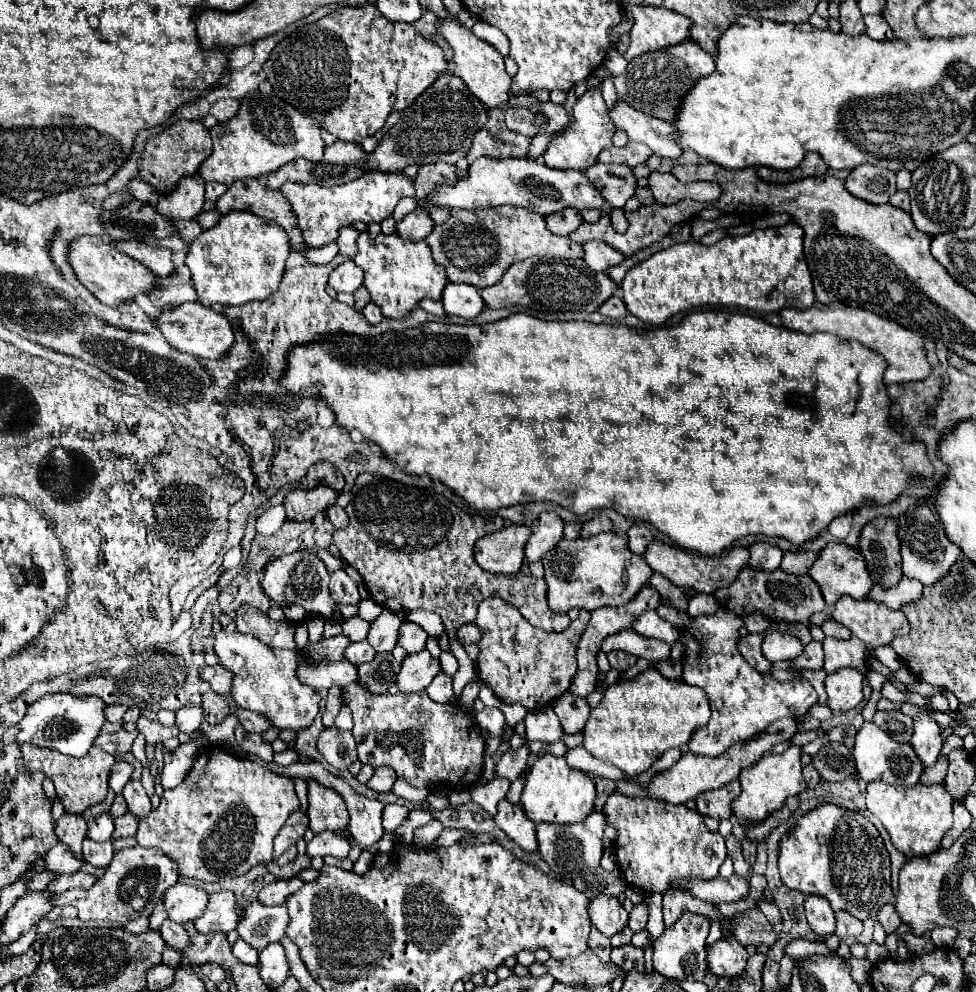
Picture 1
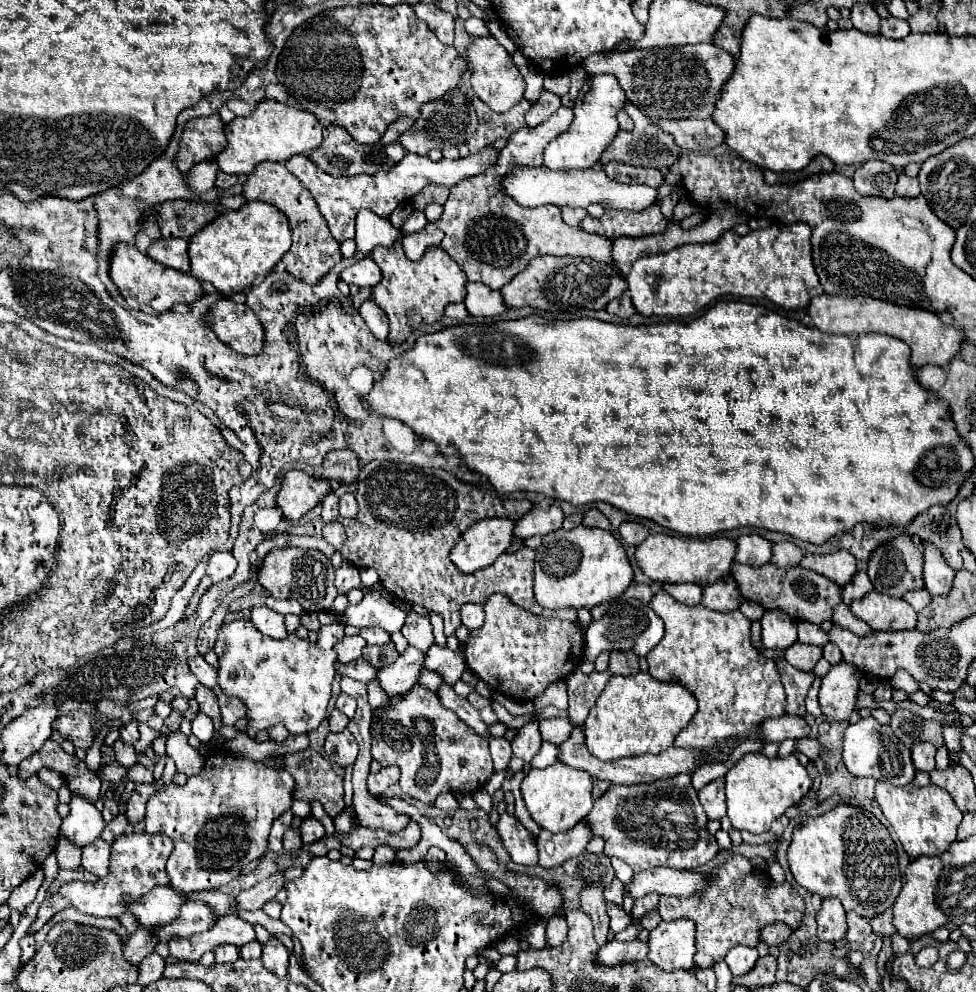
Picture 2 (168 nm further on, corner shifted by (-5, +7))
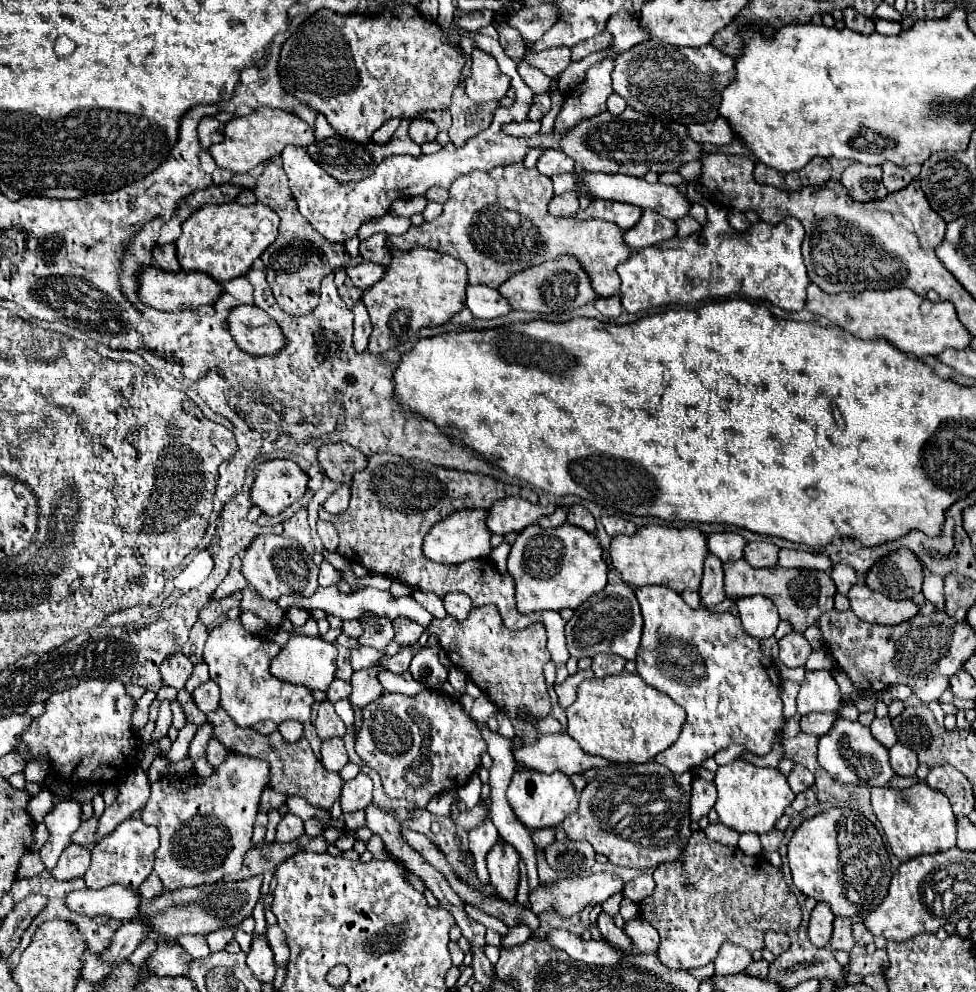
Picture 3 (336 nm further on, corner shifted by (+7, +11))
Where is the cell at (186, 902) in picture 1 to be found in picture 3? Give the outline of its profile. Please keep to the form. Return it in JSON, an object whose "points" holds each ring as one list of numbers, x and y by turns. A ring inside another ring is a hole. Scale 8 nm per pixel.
{"points":[[109,885,107,889,81,889,67,893,65,905,85,917,107,915,119,921,131,921,139,915,139,895,135,889,123,885]]}

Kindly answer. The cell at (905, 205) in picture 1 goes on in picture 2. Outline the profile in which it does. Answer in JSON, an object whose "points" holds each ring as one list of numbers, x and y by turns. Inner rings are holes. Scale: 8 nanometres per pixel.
{"points":[[899,173,895,193,899,197,919,197,919,181,913,179,913,177,907,177,905,173]]}

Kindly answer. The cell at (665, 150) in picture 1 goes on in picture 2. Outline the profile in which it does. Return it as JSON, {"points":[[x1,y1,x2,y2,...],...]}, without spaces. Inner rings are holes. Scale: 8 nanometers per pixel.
{"points":[[659,119,655,125,663,133,673,135,683,151,705,151,723,143,723,131,709,119]]}

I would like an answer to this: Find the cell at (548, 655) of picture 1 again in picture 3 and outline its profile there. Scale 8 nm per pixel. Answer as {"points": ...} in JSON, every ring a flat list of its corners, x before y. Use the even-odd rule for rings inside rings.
{"points":[[485,605,485,607,473,607,471,615,463,621,457,621,455,617,447,615,445,619,433,619,429,629,429,635,433,635,437,639,437,643,445,649,445,653,449,655,451,663,459,669,463,669,467,673,467,677,487,695,491,697,491,701,509,717,509,721,515,727,515,735,523,741,523,743,535,743,539,739,537,733,537,725,527,721,525,717,517,717,519,709,525,707,527,713,531,715,531,719,543,719,551,713,551,701,549,701,549,693,547,693,547,685,545,685,545,677,543,677,543,665,551,659,551,653,547,649,547,633,543,631,543,625,529,625,523,631,511,631,503,625,495,605]]}

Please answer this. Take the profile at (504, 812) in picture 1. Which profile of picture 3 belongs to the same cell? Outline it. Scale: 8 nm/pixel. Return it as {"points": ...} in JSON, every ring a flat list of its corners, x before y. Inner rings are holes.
{"points":[[503,839,487,853,487,869,491,875,491,885,495,887,495,897,503,901,515,901,519,885,519,853,513,845,503,845]]}

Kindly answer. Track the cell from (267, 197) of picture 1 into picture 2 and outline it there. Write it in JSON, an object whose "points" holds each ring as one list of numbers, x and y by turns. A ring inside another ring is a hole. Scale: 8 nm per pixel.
{"points":[[263,161,255,167,253,173,249,173,243,181,243,197,247,201,265,201,269,205,275,205,281,209,291,225,293,231,293,245,283,255,283,263,287,265,287,271,295,277,299,277,305,283,315,283,323,273,333,269,341,261,339,243,331,237,331,231,327,229,327,223,323,221,315,201,311,195,307,195,307,189,287,171,285,163,269,163]]}

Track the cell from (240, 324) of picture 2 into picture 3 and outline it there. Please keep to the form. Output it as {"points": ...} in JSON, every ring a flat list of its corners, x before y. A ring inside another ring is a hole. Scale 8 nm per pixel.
{"points":[[255,305,231,309,229,331,235,343,249,355,275,355,285,347,285,335,277,321]]}

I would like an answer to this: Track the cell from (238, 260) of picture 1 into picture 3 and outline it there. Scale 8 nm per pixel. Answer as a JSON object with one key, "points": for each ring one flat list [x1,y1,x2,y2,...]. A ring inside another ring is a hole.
{"points":[[263,203,239,205,203,205,183,225,181,237,175,241,177,259,183,271,203,271,223,283,245,275,251,263,275,241,279,217]]}

